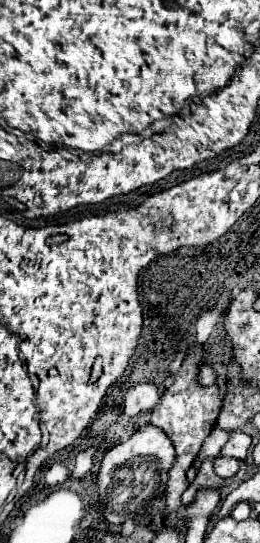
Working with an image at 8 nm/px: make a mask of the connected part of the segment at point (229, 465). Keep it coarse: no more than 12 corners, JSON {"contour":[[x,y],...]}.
{"contour":[[218,456],[214,472],[220,478],[232,478],[240,468],[236,458]]}

